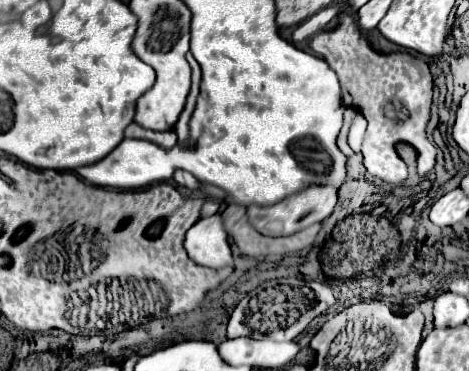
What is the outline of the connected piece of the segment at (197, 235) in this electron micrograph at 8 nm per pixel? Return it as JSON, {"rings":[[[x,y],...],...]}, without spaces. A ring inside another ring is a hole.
{"rings":[[[221,203],[215,215],[201,218],[187,231],[185,248],[197,264],[203,264],[209,268],[233,266],[231,248],[227,242],[227,232],[221,216],[225,208],[226,203]]]}

